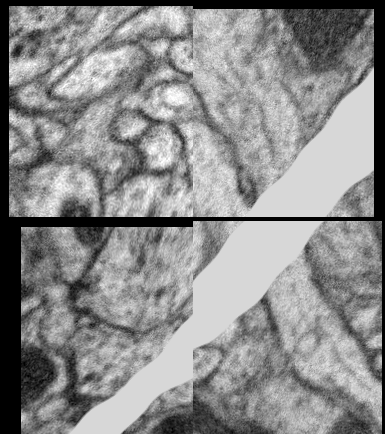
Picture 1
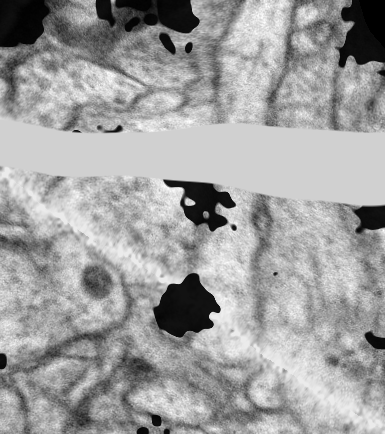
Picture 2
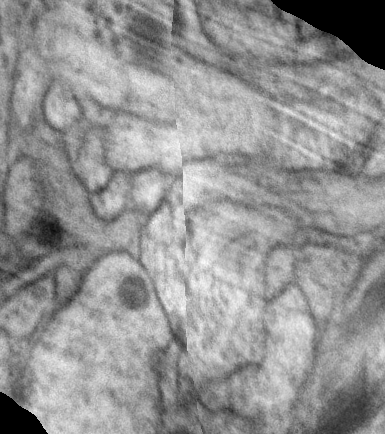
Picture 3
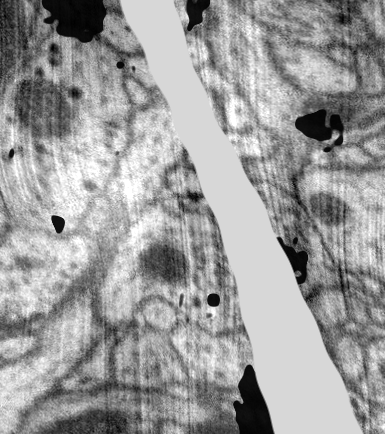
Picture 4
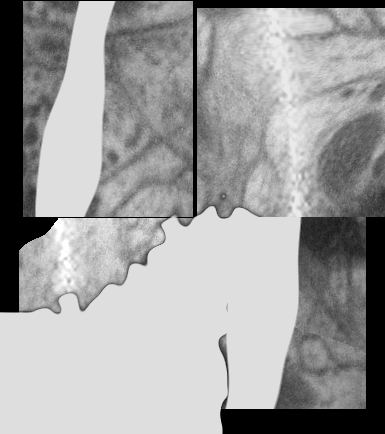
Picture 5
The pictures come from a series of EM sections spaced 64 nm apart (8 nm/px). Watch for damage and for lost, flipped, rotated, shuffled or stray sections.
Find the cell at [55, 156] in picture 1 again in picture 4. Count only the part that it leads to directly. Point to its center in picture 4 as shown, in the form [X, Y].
[241, 56]

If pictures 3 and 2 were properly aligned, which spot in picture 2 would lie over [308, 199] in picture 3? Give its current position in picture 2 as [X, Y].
[250, 78]

